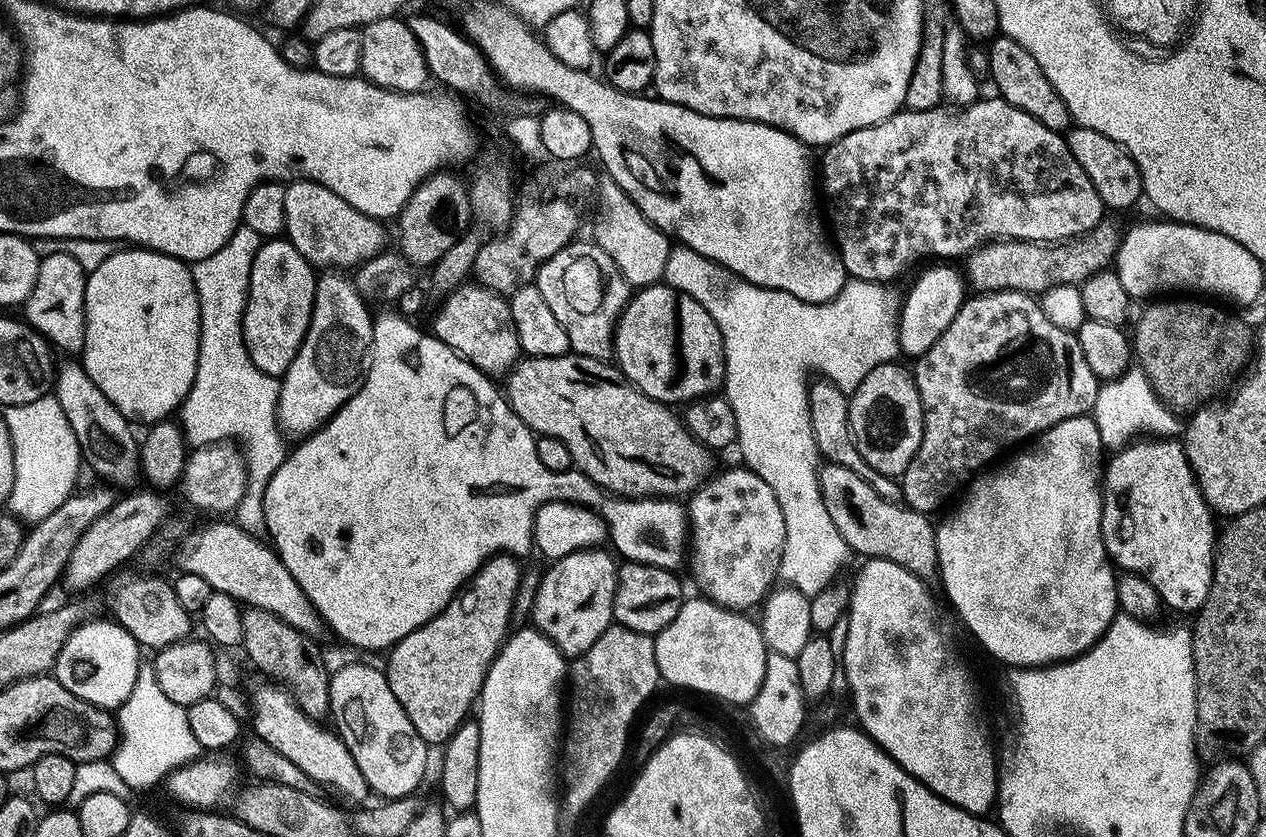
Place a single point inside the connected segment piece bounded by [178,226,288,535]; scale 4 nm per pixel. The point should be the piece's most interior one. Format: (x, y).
(230, 400)

